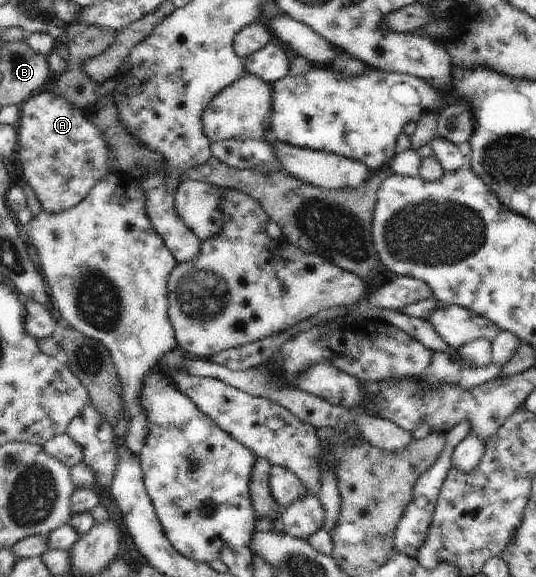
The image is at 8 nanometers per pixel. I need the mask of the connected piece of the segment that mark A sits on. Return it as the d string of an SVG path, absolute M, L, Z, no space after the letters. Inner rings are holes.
M51 84L32 94L19 109L20 119L16 124L17 146L25 181L36 194L41 210L56 214L73 208L112 170L114 158L110 146L104 140L104 132L100 132L100 128L88 120L86 111L75 108L67 99L56 95Z

